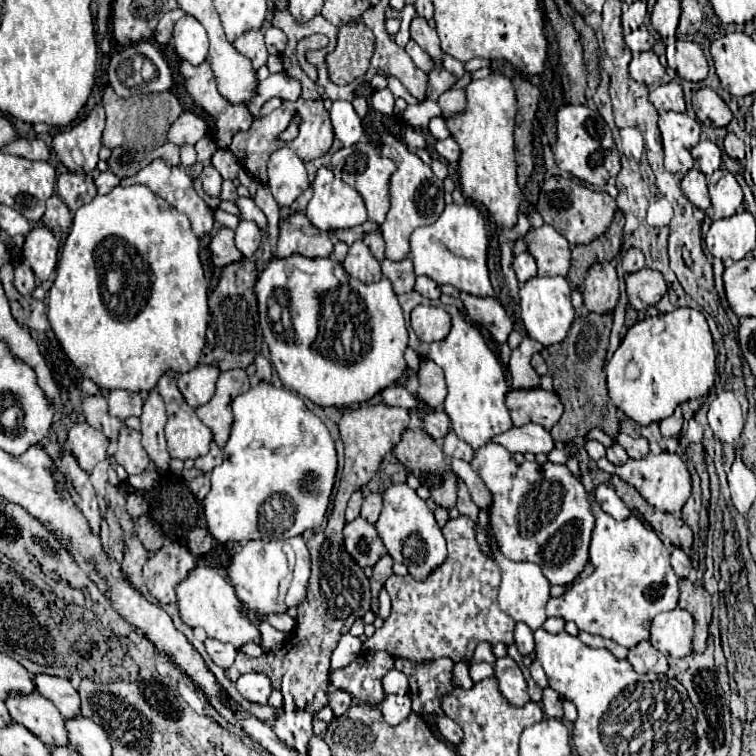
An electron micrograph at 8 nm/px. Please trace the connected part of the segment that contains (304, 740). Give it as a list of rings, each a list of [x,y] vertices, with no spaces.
[[[279,709],[277,721],[273,725],[273,731],[277,733],[277,737],[283,743],[287,743],[289,747],[293,747],[295,751],[307,753],[309,741],[313,737],[311,721],[313,721],[313,717],[309,713],[303,713],[303,711],[285,713],[283,709]]]

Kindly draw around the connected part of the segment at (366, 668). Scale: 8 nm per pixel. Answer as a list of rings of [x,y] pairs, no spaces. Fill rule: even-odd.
[[[363,651],[347,667],[331,669],[329,685],[343,689],[365,705],[379,705],[385,697],[381,679],[393,669],[393,657],[385,651]]]

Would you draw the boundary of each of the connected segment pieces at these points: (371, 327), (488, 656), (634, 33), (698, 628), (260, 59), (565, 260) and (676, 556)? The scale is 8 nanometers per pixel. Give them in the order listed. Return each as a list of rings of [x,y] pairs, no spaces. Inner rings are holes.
[[[293,253],[289,257],[271,261],[259,273],[255,283],[255,297],[259,305],[259,323],[263,339],[269,345],[273,367],[285,387],[311,399],[321,407],[337,407],[347,411],[355,403],[367,401],[387,385],[395,383],[405,369],[403,351],[407,347],[407,329],[397,295],[391,289],[389,279],[381,279],[371,285],[363,285],[345,273],[339,261],[331,257],[303,257]],[[269,299],[281,305],[279,321],[269,317]]]
[[[479,643],[477,649],[475,649],[475,653],[473,653],[473,657],[471,657],[471,661],[469,661],[469,667],[475,665],[475,663],[481,663],[481,661],[493,663],[493,661],[495,661],[495,655],[493,655],[491,649],[493,649],[493,647],[487,645],[487,643]]]
[[[639,25],[639,29],[629,29],[629,31],[631,33],[627,33],[625,41],[631,51],[649,51],[651,45],[655,43],[655,39],[649,37],[647,27],[643,27],[643,25]]]
[[[689,579],[679,581],[681,597],[679,597],[679,607],[687,609],[693,619],[695,619],[695,637],[693,637],[693,651],[703,653],[707,635],[709,635],[709,623],[711,623],[711,595],[705,591],[703,585],[691,583]]]
[[[253,29],[253,31],[243,33],[241,37],[237,37],[233,41],[233,47],[253,63],[253,69],[259,69],[267,63],[267,49],[265,49],[261,29]]]
[[[543,225],[541,229],[529,229],[521,237],[527,245],[527,251],[537,261],[537,275],[561,275],[565,277],[569,271],[571,249],[567,239],[557,233],[551,225]]]
[[[675,547],[675,549],[673,549],[673,553],[671,553],[671,567],[673,567],[673,571],[675,571],[679,577],[687,577],[687,575],[689,575],[691,559],[689,559],[689,555],[687,555],[681,547]]]

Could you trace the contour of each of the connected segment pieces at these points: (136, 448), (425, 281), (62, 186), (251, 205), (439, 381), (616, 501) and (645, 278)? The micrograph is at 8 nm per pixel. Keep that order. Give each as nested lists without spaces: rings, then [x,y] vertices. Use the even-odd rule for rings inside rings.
[[[123,425],[121,433],[119,433],[119,445],[117,445],[115,461],[119,465],[123,465],[129,475],[145,471],[145,467],[149,465],[149,457],[141,445],[141,433],[139,431]]]
[[[423,275],[417,277],[415,291],[423,293],[425,297],[431,297],[431,299],[439,299],[439,295],[441,295],[441,287],[431,277],[423,277]]]
[[[71,171],[61,173],[57,177],[57,195],[71,209],[71,213],[75,213],[81,205],[89,203],[97,195],[93,177],[85,173],[71,173]]]
[[[251,197],[237,199],[237,201],[235,201],[235,205],[239,207],[239,211],[241,211],[241,217],[243,217],[243,219],[251,219],[251,221],[255,221],[255,223],[259,225],[259,229],[261,229],[261,231],[265,231],[265,229],[267,229],[267,217],[265,217],[265,213],[255,205],[255,201],[253,201]]]
[[[421,359],[417,377],[419,377],[419,397],[429,407],[439,407],[447,395],[443,369],[439,365],[435,365],[435,361],[431,361],[431,359]]]
[[[599,485],[595,489],[595,501],[599,503],[599,507],[609,513],[611,517],[615,517],[617,521],[623,521],[631,515],[631,511],[627,509],[627,505],[617,497],[615,489],[611,485]]]
[[[649,267],[627,275],[625,283],[627,283],[629,303],[637,311],[655,305],[667,293],[667,285],[665,285],[663,275],[659,271],[649,269]]]

